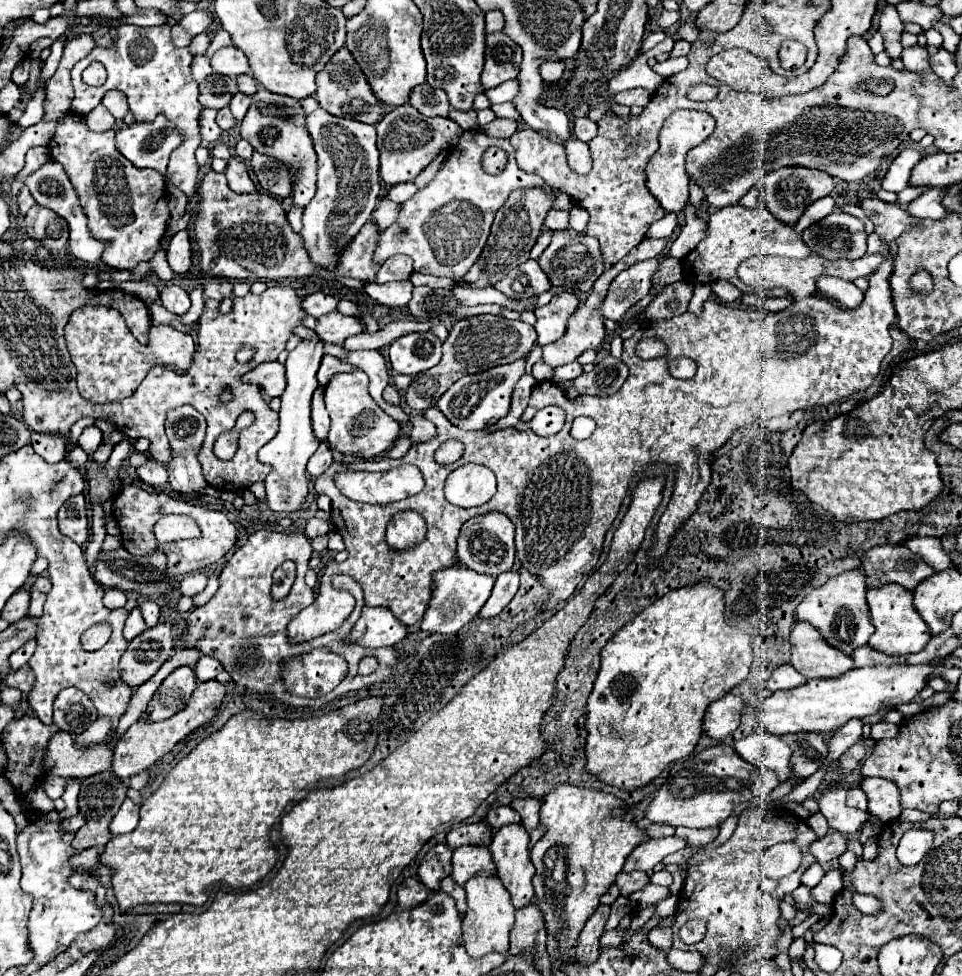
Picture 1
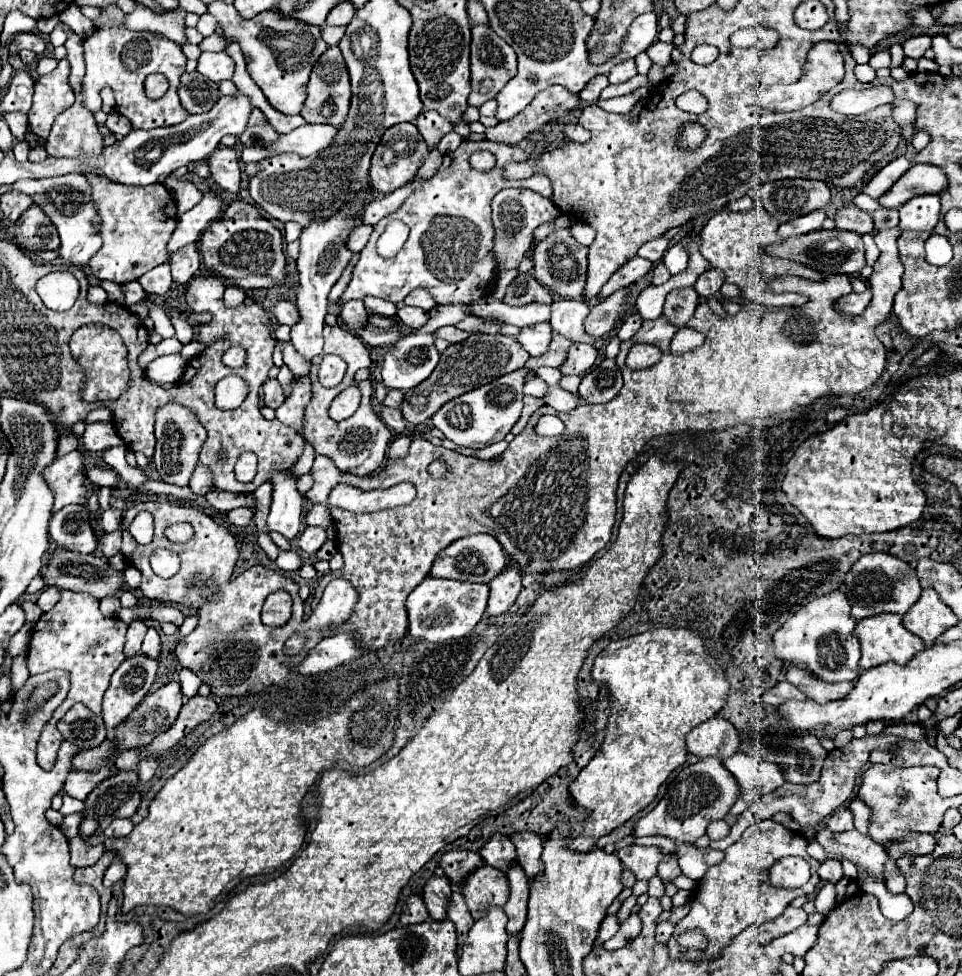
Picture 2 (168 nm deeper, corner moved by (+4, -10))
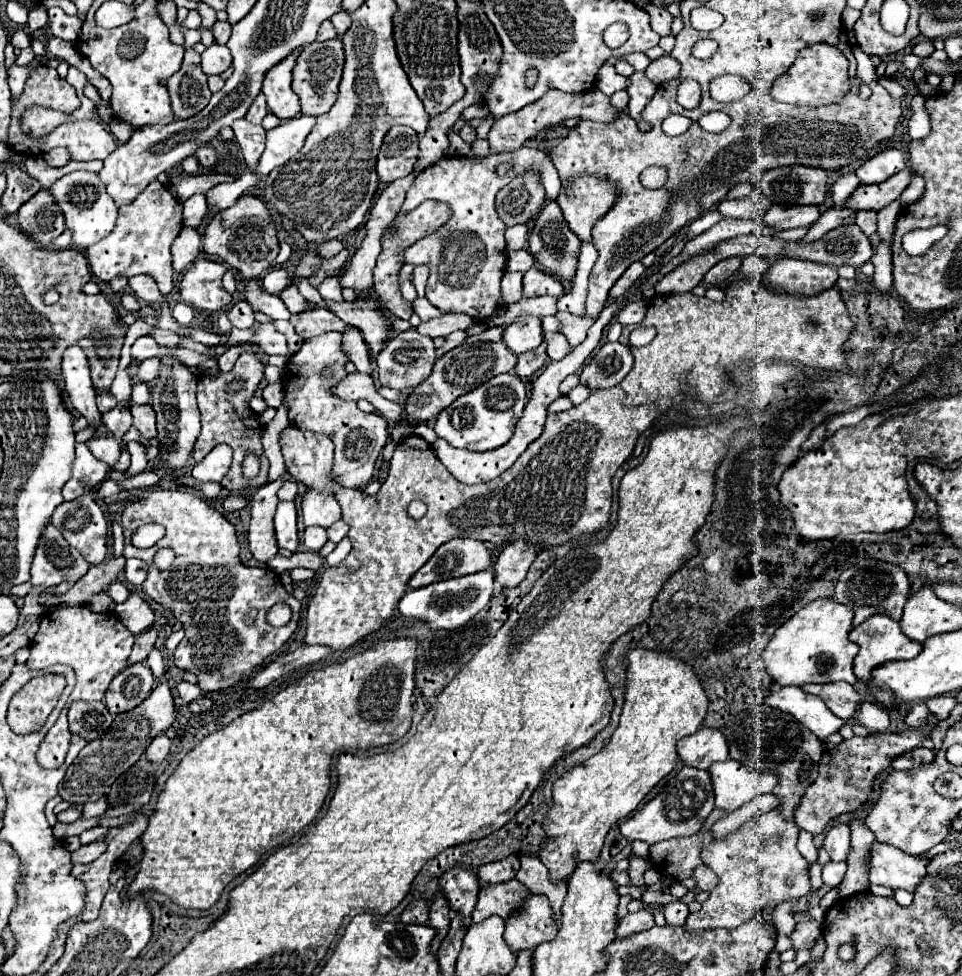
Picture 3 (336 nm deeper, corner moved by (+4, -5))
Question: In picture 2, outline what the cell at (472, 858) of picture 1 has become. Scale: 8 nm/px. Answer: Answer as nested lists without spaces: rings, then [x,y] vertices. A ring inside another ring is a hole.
[[[488,864],[472,870],[460,884],[454,884],[454,890],[458,890],[466,898],[466,904],[472,910],[474,918],[478,918],[482,914],[482,908],[490,904],[504,906],[506,894],[510,892],[506,886],[506,874]]]

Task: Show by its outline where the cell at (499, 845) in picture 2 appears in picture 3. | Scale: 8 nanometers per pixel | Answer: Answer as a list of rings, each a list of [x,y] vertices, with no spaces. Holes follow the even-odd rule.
[[[506,857],[502,861],[494,861],[490,865],[482,865],[482,869],[478,869],[478,883],[482,887],[490,887],[496,883],[504,883],[516,877],[520,869],[520,859],[518,857]]]

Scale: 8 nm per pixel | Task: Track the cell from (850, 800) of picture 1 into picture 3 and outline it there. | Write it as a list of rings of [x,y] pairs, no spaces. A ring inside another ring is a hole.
[[[836,821],[828,831],[824,839],[824,849],[830,855],[830,861],[846,861],[848,849],[850,849],[850,827]]]

